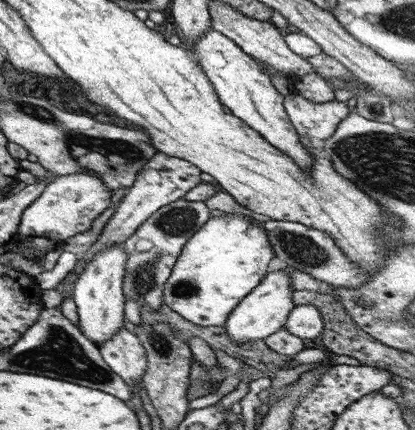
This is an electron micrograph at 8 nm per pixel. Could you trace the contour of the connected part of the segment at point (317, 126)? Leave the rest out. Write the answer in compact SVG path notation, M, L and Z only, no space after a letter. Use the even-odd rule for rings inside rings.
M294 94L286 95L281 106L298 136L314 137L320 140L333 135L339 121L349 114L344 102L333 99L317 105Z

